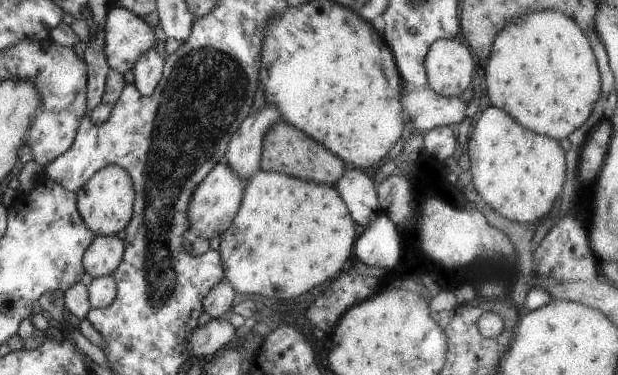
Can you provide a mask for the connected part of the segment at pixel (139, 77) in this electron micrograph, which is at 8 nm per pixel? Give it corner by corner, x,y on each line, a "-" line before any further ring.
154,46
135,61
132,69
133,83
143,96
152,95
156,84
160,81
163,61
164,59
156,52

